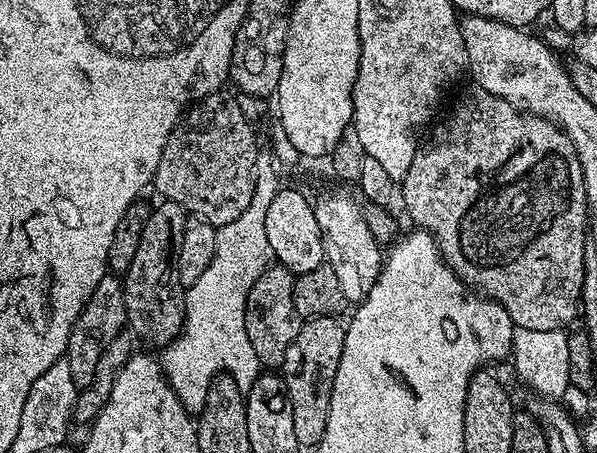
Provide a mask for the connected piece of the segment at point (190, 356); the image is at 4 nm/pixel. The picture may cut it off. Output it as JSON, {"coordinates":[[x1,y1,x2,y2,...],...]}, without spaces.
{"coordinates":[[269,158,258,159,256,168,256,180,254,182,254,193,251,202,248,203,246,210,240,214,239,218,226,225,217,228,215,238,215,252,211,262,199,278,191,287,184,289,183,299,185,302,185,323,181,326,181,331,170,344,166,344,159,356,161,370,168,380,171,390,179,398,181,405,191,414,199,414,207,400,207,390,216,376,226,375,231,377,242,390,247,390,257,377,262,375,263,365,259,358,255,358,255,350,251,346,251,338,247,338,245,329,245,299,255,286,255,282,270,267,273,251,267,242,267,210,271,207,271,202,275,199,279,187,277,181,278,169,274,161]]}

